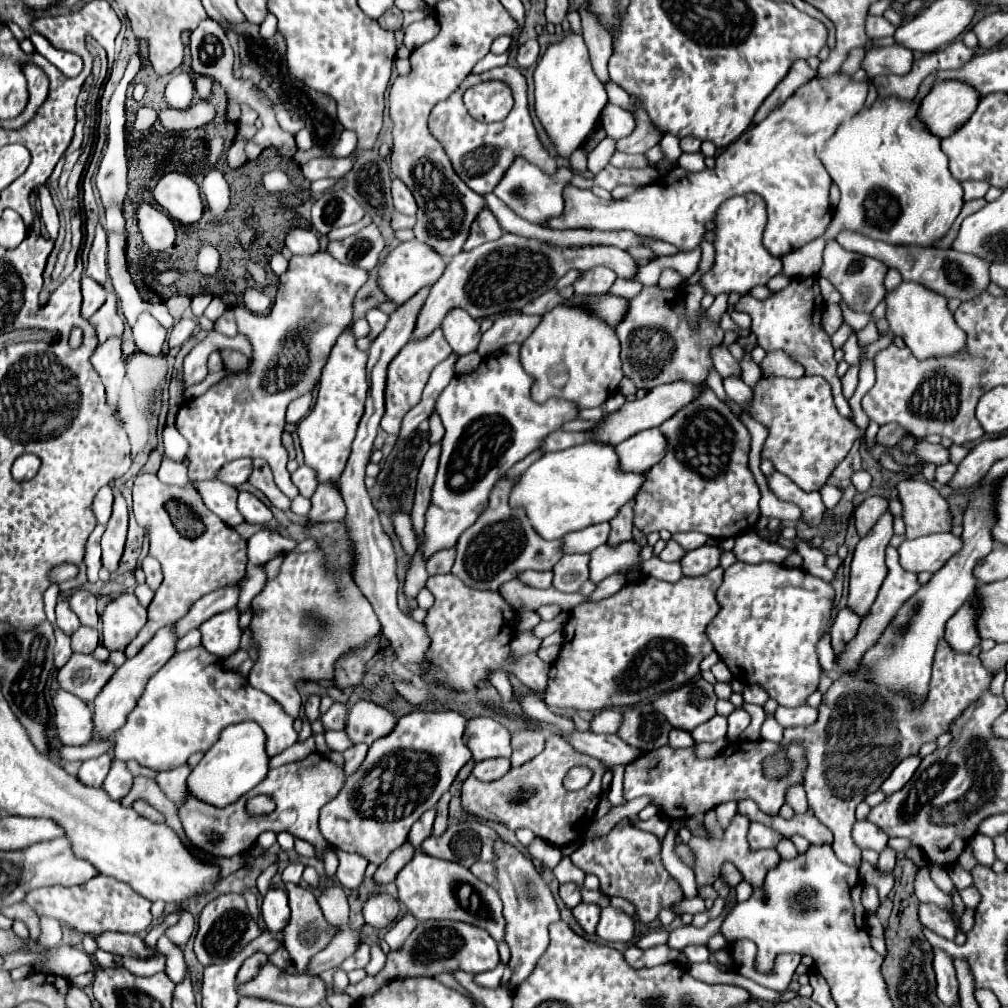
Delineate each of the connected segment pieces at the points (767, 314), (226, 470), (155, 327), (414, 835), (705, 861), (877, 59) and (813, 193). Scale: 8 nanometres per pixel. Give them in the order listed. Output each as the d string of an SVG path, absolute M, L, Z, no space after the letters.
M791 277L789 285L767 299L755 297L741 297L735 305L737 311L745 311L751 315L753 325L751 331L757 335L759 345L771 351L785 351L793 361L805 367L805 375L821 375L833 389L833 399L839 415L849 417L851 409L847 399L841 393L841 379L837 377L837 361L833 359L833 345L831 337L821 327L821 315L825 309L821 291L819 291L819 277Z
M237 459L219 469L217 481L223 481L227 485L241 485L249 479L249 471L251 471L251 459Z
M143 313L133 327L133 339L139 351L161 355L165 343L165 329L149 313Z
M429 809L429 811L425 811L425 815L421 815L421 819L411 827L407 841L409 841L415 849L419 849L421 843L431 835L431 831L433 831L433 819L435 819L435 809Z
M737 813L731 821L731 825L725 829L725 837L723 839L701 839L701 837L693 837L687 847L693 853L693 871L695 871L695 879L697 879L697 889L713 885L713 881L719 877L719 869L723 861L731 861L743 875L743 879L747 883L751 883L753 887L761 887L763 879L767 875L767 871L771 871L773 867L779 865L781 857L775 849L765 849L765 851L749 851L749 843L747 843L747 829L749 829L749 819L741 813Z
M903 45L873 47L865 53L861 67L869 77L875 75L907 75L913 65L913 53Z
M835 73L829 79L811 79L801 85L781 107L771 111L767 119L749 127L735 143L723 149L715 169L689 173L675 167L669 177L635 189L619 201L603 201L589 189L565 185L565 209L561 215L543 223L547 229L597 229L619 231L629 229L645 237L655 237L677 245L681 251L695 249L705 235L705 225L715 219L715 211L723 201L735 195L757 193L765 201L767 225L763 231L765 249L779 257L795 251L821 237L831 219L829 189L831 179L815 155L817 143L823 143L833 131L857 111L865 107L867 83L853 81Z

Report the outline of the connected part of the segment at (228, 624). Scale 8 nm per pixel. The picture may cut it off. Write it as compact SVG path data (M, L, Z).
M229 609L213 615L201 627L203 647L217 657L229 657L239 649L241 627L239 627L239 609Z

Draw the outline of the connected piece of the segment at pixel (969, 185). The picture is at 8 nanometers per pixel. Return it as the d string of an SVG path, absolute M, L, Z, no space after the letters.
M961 181L961 185L963 185L963 191L965 191L965 201L977 199L977 197L985 197L987 189L991 187L985 181Z

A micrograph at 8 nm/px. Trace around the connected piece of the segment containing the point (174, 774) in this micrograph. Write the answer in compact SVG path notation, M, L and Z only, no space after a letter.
M181 765L173 771L165 771L165 773L157 773L157 783L163 789L163 793L177 805L181 807L189 795L187 787L185 787L185 779L189 775L189 765Z

